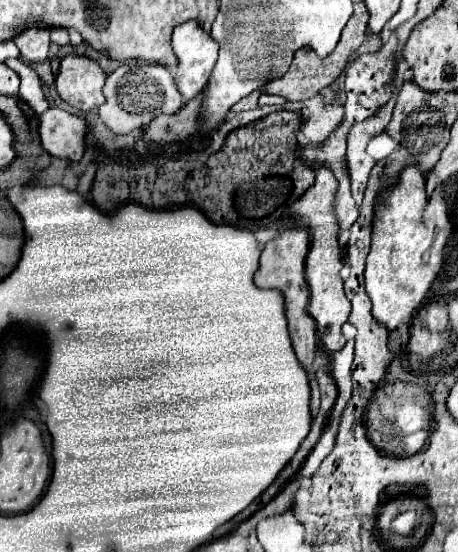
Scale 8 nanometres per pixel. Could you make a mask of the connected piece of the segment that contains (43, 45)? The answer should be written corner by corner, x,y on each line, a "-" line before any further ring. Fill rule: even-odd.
26,29
16,39
20,57
30,63
42,63
48,57
50,31
48,29

